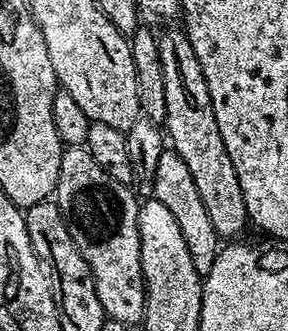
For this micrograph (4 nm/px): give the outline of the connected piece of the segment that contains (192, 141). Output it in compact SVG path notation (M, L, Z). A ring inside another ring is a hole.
M168 27L167 33L159 36L159 53L161 54L161 74L165 78L165 136L170 147L185 162L189 174L193 174L193 182L201 193L201 203L213 221L213 230L217 230L220 238L239 238L243 227L249 221L245 210L245 194L241 194L241 182L237 182L237 170L233 170L233 161L225 150L225 142L221 142L221 130L217 130L217 118L213 118L213 102L209 98L209 86L205 86L205 74L201 74L201 62L197 62L197 54L193 54L193 46L189 42L186 31L182 27Z

